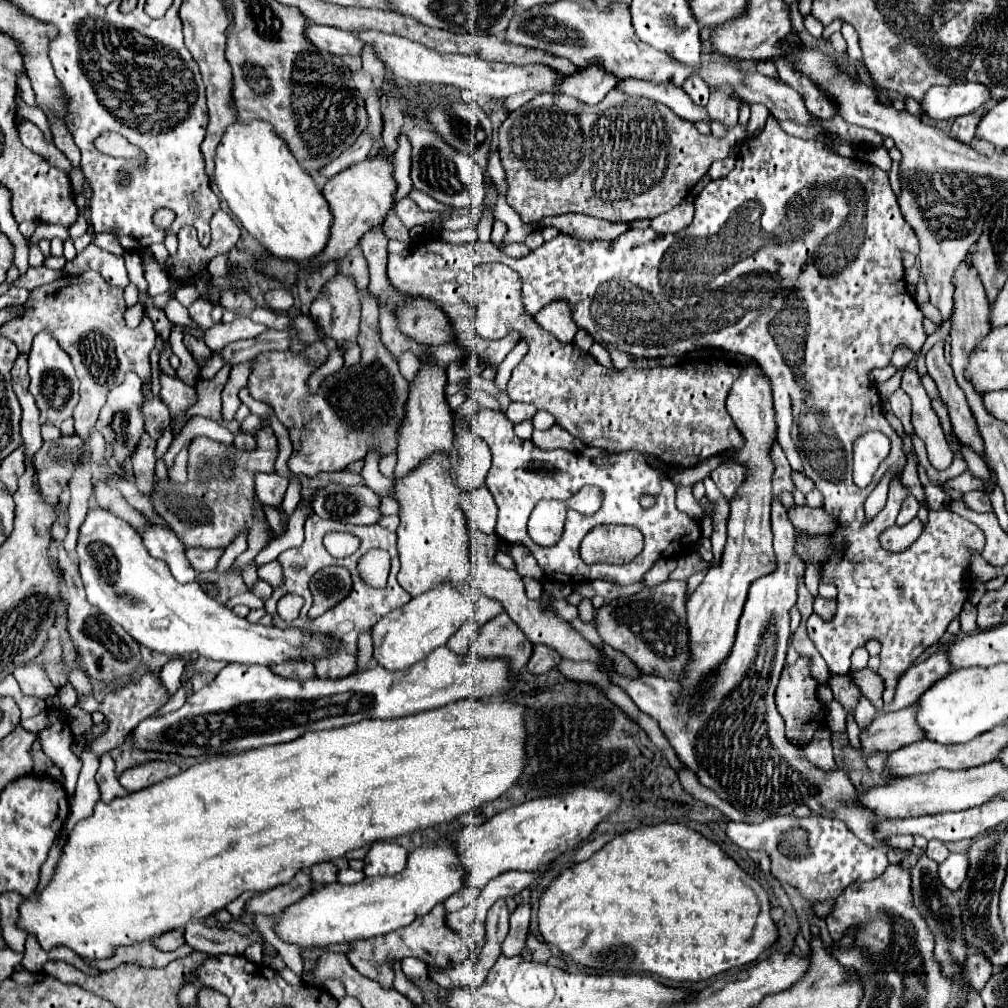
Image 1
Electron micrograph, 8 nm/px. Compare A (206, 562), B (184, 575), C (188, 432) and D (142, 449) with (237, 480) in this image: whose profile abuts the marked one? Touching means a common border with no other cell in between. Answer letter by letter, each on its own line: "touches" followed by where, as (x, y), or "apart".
A: touches (205, 548)
B: touches (178, 538)
C: touches (211, 438)
D: touches (151, 484)

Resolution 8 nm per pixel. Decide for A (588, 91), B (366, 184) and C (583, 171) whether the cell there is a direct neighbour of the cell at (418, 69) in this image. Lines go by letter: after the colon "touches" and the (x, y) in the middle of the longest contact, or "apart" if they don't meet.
A: touches (561, 84)
B: apart
C: touches (549, 93)

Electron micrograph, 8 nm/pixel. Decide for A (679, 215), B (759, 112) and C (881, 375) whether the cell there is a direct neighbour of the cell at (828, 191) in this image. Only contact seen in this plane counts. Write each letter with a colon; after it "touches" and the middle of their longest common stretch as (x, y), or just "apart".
A: touches (686, 226)
B: touches (762, 129)
C: touches (871, 370)

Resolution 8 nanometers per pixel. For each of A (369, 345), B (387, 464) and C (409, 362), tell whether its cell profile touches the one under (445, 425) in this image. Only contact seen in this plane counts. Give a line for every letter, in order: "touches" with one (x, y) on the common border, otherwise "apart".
A: touches (404, 417)
B: touches (395, 465)
C: touches (416, 374)

